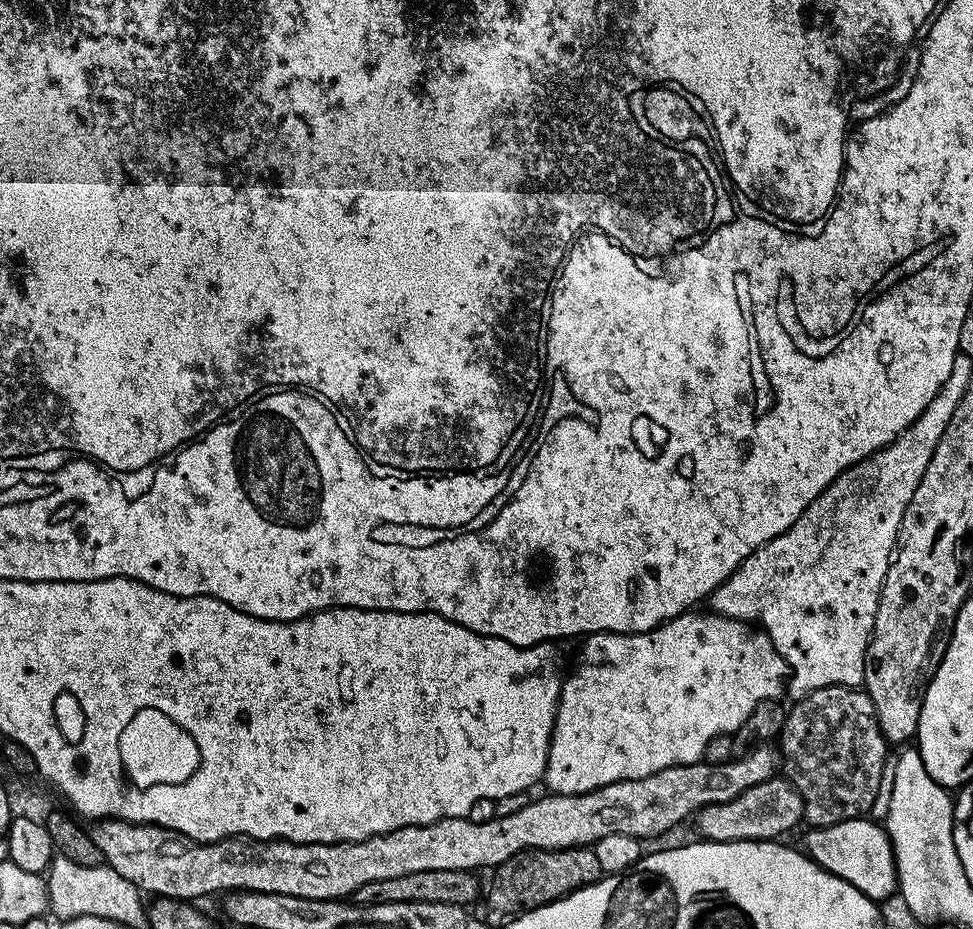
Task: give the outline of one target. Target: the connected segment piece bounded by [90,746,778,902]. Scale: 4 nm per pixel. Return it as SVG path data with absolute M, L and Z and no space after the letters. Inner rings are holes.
M765 746L756 748L753 752L748 752L747 755L733 758L726 761L724 764L706 764L697 762L695 764L679 764L678 766L670 766L666 770L658 770L654 774L650 774L641 780L623 780L621 784L607 784L593 792L583 792L577 796L557 796L555 794L544 794L541 800L536 800L533 804L524 804L517 812L512 812L509 816L504 814L497 815L496 819L490 822L470 822L463 816L455 816L454 818L446 818L439 820L433 824L423 824L422 826L406 826L399 828L393 832L387 832L381 836L371 836L365 840L355 840L354 842L346 842L345 844L291 844L288 840L250 840L247 838L229 838L227 840L215 840L209 844L199 844L197 840L186 838L182 834L170 831L169 828L160 828L157 824L131 824L125 820L102 820L93 823L90 828L90 833L94 840L94 845L98 846L104 855L104 864L107 867L113 868L118 874L122 874L122 878L130 881L134 887L139 888L141 893L149 894L153 897L165 896L166 898L174 898L175 900L187 900L189 902L199 901L199 896L212 896L215 892L219 894L227 894L229 892L265 892L266 894L290 894L294 898L314 898L315 900L343 900L351 897L353 892L358 890L358 886L366 886L366 882L379 882L385 878L399 878L401 874L418 874L418 870L454 870L455 872L472 872L476 868L495 869L497 866L505 864L511 856L517 856L520 852L526 852L534 848L545 848L546 850L554 850L555 848L583 848L585 846L594 846L602 838L606 838L606 834L630 834L634 839L647 842L651 836L660 836L663 832L668 832L671 828L676 828L684 819L695 817L696 813L702 811L706 806L711 804L721 804L722 802L730 802L730 798L738 798L738 794L742 794L746 790L750 790L750 786L758 786L762 782L773 779L778 772L778 752L775 747Z

